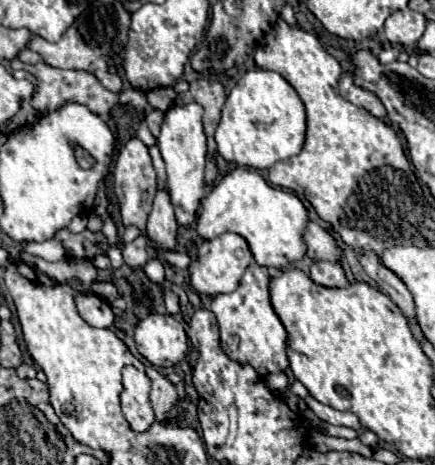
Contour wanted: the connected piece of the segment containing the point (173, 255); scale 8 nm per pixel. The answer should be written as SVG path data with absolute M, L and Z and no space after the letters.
M169 251L169 253L163 253L163 257L175 267L175 269L187 269L191 259L187 253L181 253L181 251Z

